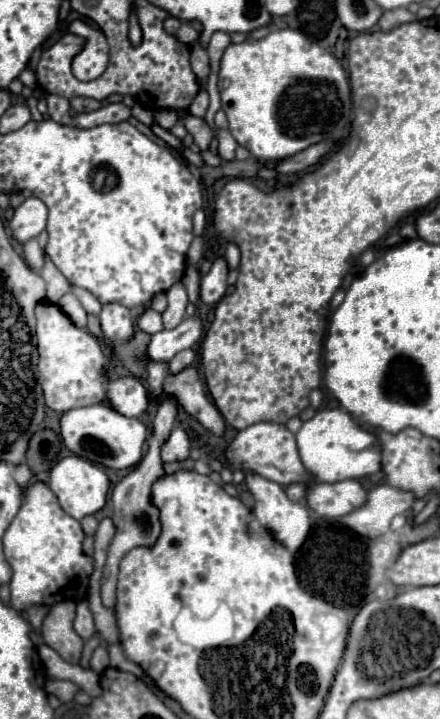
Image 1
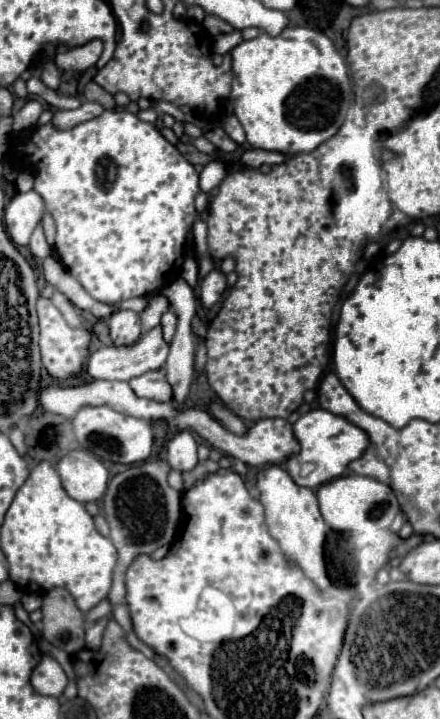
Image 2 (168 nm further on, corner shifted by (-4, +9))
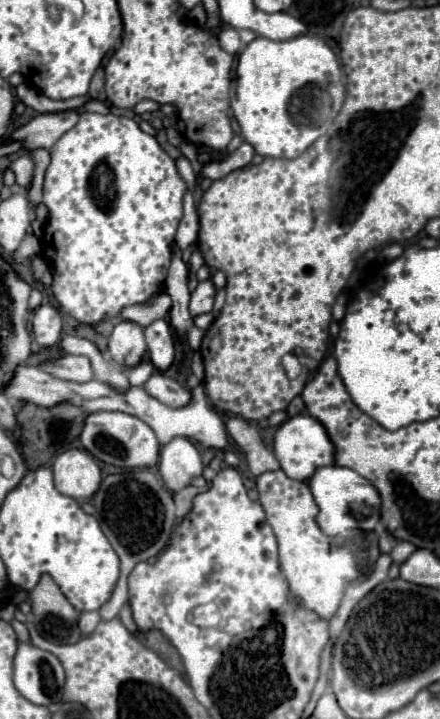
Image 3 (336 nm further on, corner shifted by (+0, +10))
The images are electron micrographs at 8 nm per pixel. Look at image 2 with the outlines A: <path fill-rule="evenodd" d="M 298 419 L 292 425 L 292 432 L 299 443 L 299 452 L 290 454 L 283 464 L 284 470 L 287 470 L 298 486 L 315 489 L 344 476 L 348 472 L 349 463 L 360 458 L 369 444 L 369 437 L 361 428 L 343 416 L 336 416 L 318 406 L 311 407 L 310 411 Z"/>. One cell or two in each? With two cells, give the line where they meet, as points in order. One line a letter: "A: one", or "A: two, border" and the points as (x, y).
A: one

